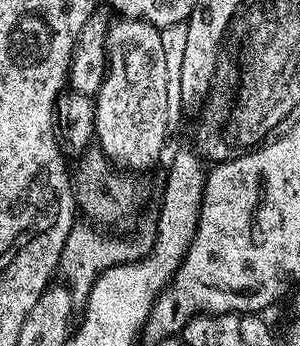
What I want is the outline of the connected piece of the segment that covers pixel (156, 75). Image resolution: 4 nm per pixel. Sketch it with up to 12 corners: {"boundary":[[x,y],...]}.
{"boundary":[[118,18],[94,135],[131,174],[166,148],[160,29]]}

